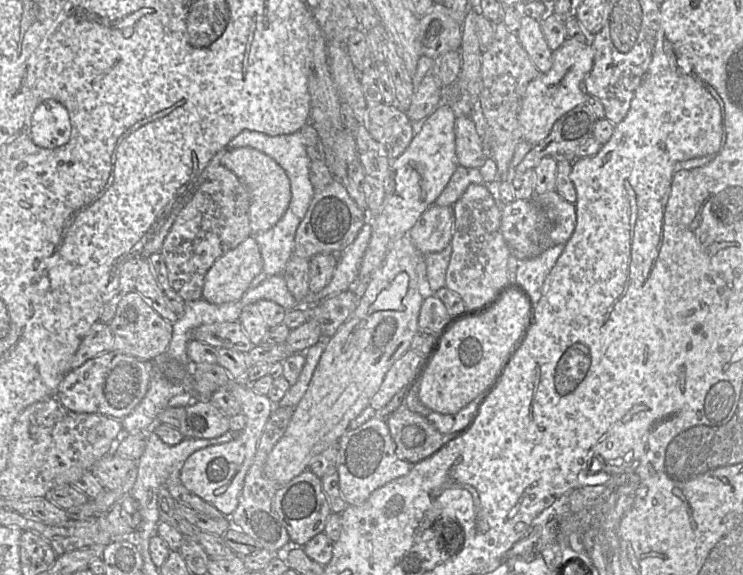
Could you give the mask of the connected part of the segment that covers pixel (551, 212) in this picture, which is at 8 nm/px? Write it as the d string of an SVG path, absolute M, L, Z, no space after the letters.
M556 190L534 194L532 198L540 206L550 221L546 250L549 247L565 245L576 226L576 206L566 201Z

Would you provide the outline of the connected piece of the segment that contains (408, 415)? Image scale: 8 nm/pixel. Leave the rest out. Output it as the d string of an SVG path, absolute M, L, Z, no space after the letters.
M405 404L390 414L386 423L395 443L396 455L411 464L430 457L464 432L441 433L424 416L411 411Z

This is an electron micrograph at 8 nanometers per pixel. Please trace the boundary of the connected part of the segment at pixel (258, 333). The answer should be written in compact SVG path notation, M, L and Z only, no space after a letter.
M259 300L243 308L238 322L254 346L274 328L283 324L287 311L269 300Z

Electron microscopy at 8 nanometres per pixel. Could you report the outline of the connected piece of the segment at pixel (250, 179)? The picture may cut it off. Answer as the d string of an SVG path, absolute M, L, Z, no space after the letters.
M249 147L226 150L218 157L215 154L201 172L204 179L219 165L233 172L247 189L251 236L272 228L286 212L291 199L290 182L285 171L272 158Z

